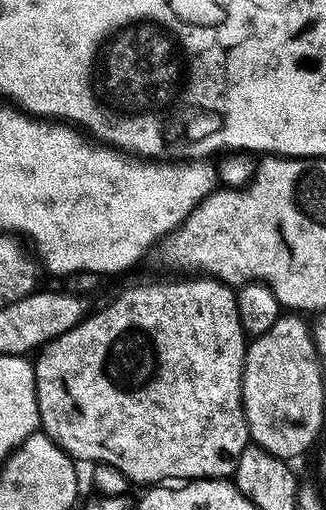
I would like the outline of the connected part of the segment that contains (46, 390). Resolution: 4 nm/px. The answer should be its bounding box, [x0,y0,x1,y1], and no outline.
[36,280,250,486]

